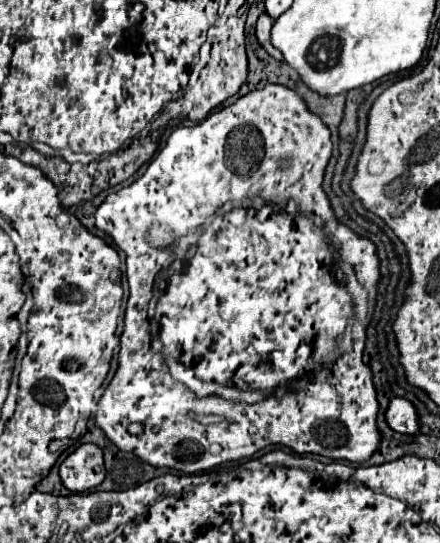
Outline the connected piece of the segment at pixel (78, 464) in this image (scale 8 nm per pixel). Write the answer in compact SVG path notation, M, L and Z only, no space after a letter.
M84 443L60 465L60 477L66 489L74 493L84 493L98 487L106 477L102 449Z

